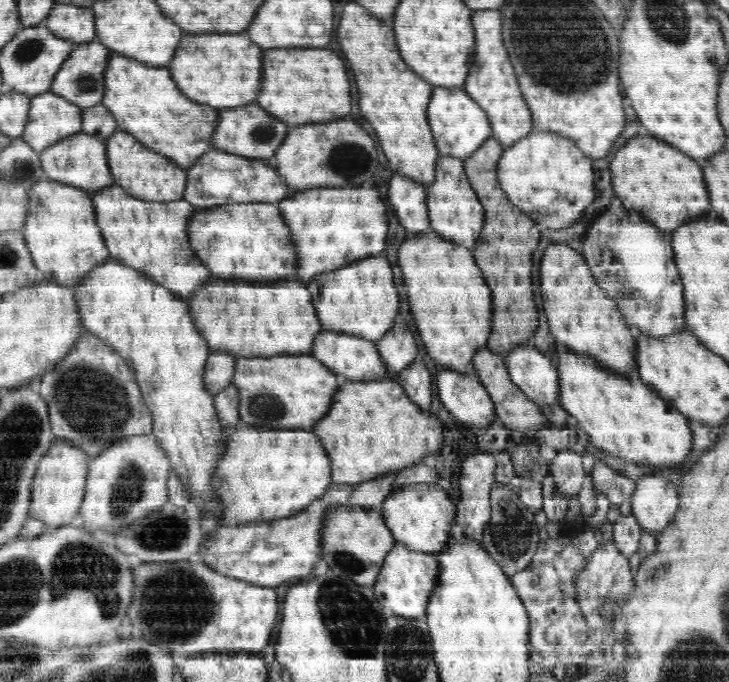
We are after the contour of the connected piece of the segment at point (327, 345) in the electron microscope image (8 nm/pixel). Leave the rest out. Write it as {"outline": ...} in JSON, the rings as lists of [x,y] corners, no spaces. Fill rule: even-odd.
{"outline":[[[324,331],[319,333],[315,339],[314,346],[309,354],[312,354],[319,361],[323,361],[332,372],[335,372],[342,380],[350,381],[372,381],[382,380],[386,376],[387,361],[383,359],[375,341],[366,340],[364,337]]]}

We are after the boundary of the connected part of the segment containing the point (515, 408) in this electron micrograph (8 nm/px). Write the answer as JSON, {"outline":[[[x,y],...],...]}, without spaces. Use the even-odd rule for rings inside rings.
{"outline":[[[486,348],[474,356],[474,365],[472,374],[487,388],[492,400],[495,401],[496,420],[499,424],[521,432],[539,430],[548,425],[547,416],[540,411],[540,406],[528,399],[511,379],[511,373],[508,372],[507,363],[503,357]]]}

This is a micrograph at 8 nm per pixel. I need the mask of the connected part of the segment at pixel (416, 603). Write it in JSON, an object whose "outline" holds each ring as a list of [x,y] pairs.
{"outline":[[[395,543],[395,546],[384,559],[379,578],[372,590],[380,607],[386,615],[405,616],[418,618],[426,615],[430,595],[434,594],[439,586],[439,576],[442,574],[442,565],[439,563],[438,553],[413,551],[405,544]]]}

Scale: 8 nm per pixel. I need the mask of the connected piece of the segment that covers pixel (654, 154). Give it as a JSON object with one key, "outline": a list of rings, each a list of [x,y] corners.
{"outline":[[[638,136],[626,142],[618,150],[618,156],[612,158],[610,170],[614,194],[622,200],[624,208],[640,212],[659,230],[676,230],[710,212],[710,193],[698,161],[650,136]]]}

